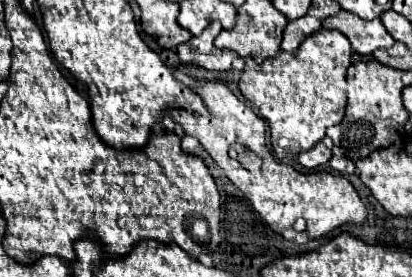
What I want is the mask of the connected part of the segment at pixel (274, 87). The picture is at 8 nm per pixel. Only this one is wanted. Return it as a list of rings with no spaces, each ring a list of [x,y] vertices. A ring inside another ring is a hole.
[[[319,30],[309,34],[297,52],[279,52],[265,64],[257,66],[253,58],[245,58],[245,68],[239,78],[241,94],[259,110],[271,128],[273,152],[279,160],[297,156],[313,148],[325,130],[339,124],[345,106],[345,72],[351,64],[351,44],[337,30]]]

